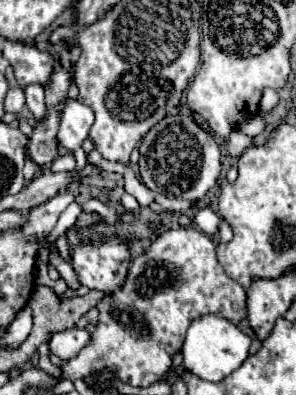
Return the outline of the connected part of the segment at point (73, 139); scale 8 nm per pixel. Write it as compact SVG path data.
M66 100L58 142L74 154L76 170L80 170L86 162L86 152L82 150L82 142L88 138L90 124L94 124L92 108L86 104L80 104L78 100Z

